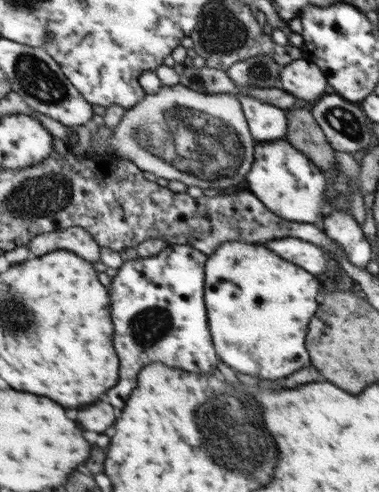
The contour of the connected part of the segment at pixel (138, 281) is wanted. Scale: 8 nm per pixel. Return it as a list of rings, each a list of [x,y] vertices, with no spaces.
[[[167,244],[158,254],[148,258],[136,257],[124,261],[110,277],[110,285],[106,286],[110,298],[110,318],[114,326],[112,344],[118,356],[118,382],[108,392],[106,400],[112,408],[122,408],[130,390],[136,386],[136,374],[142,366],[150,362],[162,362],[170,368],[184,368],[186,372],[210,374],[218,371],[218,354],[215,352],[214,341],[210,339],[206,308],[203,300],[204,263],[207,254],[185,244]]]

